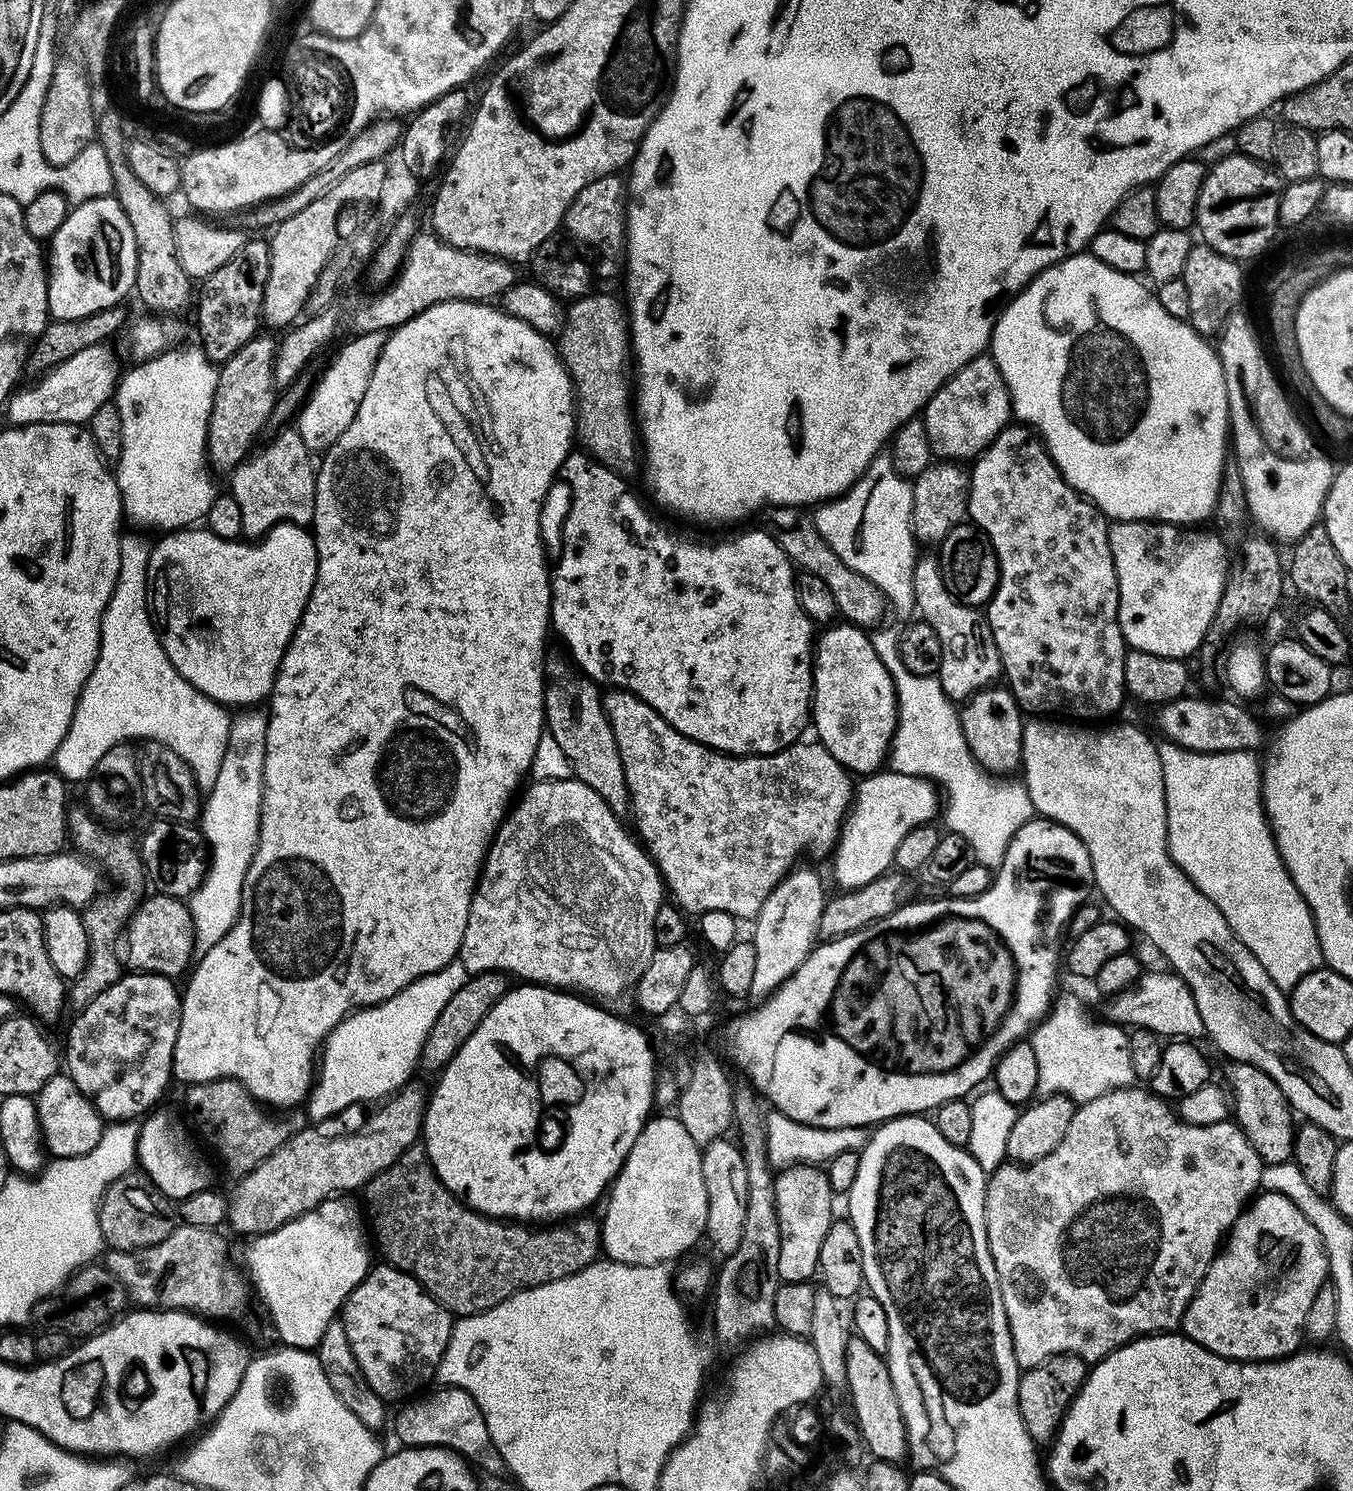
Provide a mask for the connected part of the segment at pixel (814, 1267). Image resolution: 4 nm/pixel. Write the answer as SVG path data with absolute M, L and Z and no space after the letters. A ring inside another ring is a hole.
M798 1163L777 1171L775 1177L774 1202L778 1210L780 1231L778 1274L783 1282L809 1282L817 1275L820 1267L818 1254L822 1254L826 1230L830 1230L834 1219L834 1193L828 1181L828 1173L823 1167Z

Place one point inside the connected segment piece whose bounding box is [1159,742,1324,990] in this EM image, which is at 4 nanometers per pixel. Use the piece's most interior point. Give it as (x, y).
(1218, 834)

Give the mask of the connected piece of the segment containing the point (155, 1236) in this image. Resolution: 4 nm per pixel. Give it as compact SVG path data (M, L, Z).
M140 1170L126 1173L104 1191L104 1196L100 1199L98 1222L105 1245L117 1252L133 1252L154 1246L178 1227L173 1201L162 1195L151 1178Z

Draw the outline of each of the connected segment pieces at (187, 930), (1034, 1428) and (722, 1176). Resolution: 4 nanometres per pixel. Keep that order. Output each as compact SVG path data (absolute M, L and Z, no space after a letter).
M159 894L150 896L132 913L132 918L128 922L122 937L123 959L127 967L129 964L132 972L153 972L159 976L183 977L194 964L194 955L192 956L194 937L190 910L179 896Z
M1063 1352L1060 1356L1049 1356L1038 1366L1021 1371L1018 1382L1018 1410L1030 1438L1037 1445L1048 1446L1056 1439L1064 1415L1068 1412L1072 1399L1080 1392L1089 1371L1089 1365L1081 1356L1069 1352Z
M728 1138L703 1145L700 1161L702 1182L706 1182L708 1207L706 1240L709 1240L720 1254L727 1254L738 1250L738 1242L742 1242L742 1226L746 1223L746 1162L740 1153L739 1143Z

